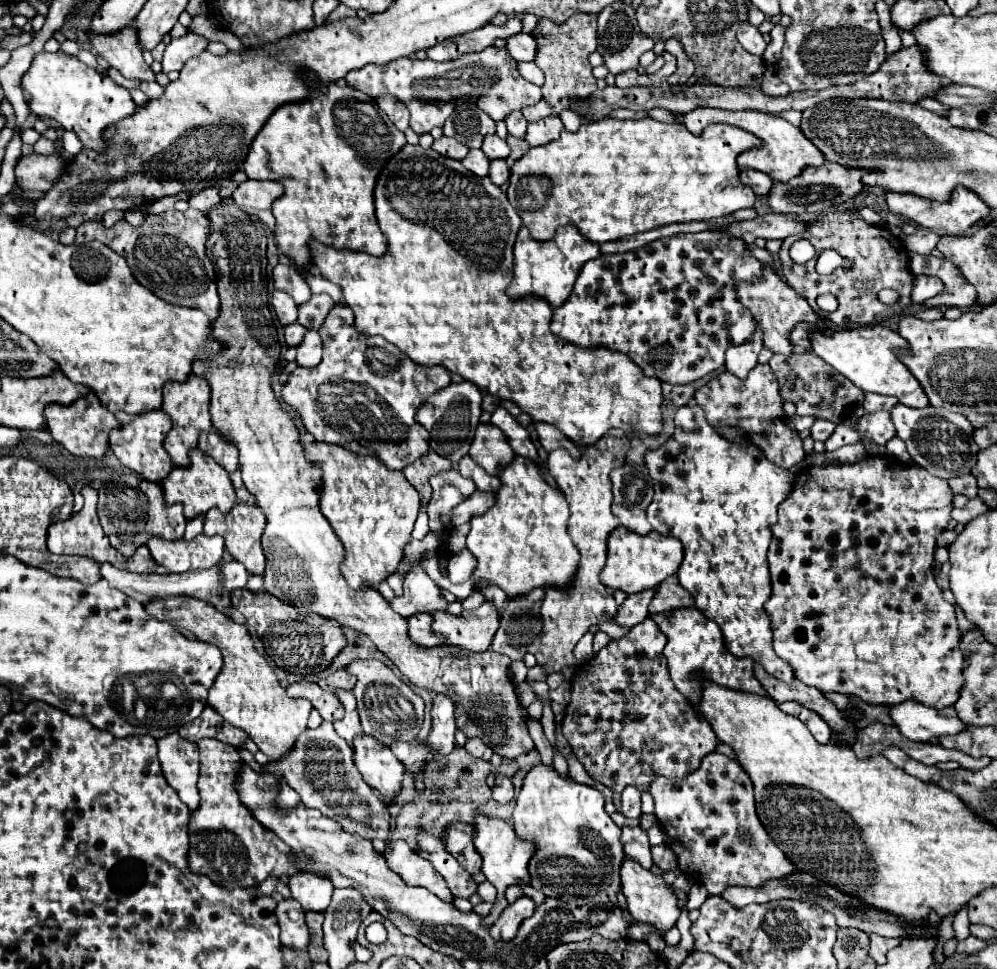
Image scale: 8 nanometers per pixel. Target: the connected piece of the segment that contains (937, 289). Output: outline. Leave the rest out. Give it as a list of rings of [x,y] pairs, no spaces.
[[[915,276],[915,286],[911,293],[911,300],[915,304],[925,302],[927,298],[933,298],[937,294],[943,292],[943,282],[939,278],[931,278],[931,276]]]

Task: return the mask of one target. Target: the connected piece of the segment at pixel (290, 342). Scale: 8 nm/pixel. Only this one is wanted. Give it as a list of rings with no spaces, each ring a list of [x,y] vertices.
[[[297,322],[285,326],[285,344],[287,344],[289,348],[299,346],[299,342],[301,342],[301,338],[303,338],[305,332],[307,332],[307,330],[303,330],[303,326],[299,326]]]

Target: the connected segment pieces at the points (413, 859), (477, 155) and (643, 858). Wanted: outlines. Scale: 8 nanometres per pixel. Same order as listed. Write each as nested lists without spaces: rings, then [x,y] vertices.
[[[403,840],[389,842],[383,856],[387,858],[387,864],[391,866],[391,870],[395,870],[405,884],[423,886],[431,890],[435,896],[439,896],[443,902],[453,904],[453,894],[447,890],[447,884],[443,882],[443,878],[435,874],[435,868],[431,866],[431,862],[423,862],[423,858],[419,858],[419,854],[415,854],[415,850],[411,850]]]
[[[469,150],[467,158],[461,162],[467,170],[471,170],[475,176],[487,176],[489,160],[481,150]]]
[[[623,826],[621,828],[623,834],[621,834],[621,842],[625,846],[625,854],[627,858],[639,862],[643,868],[651,868],[653,866],[653,860],[651,860],[651,846],[649,846],[649,840],[647,840],[647,834],[641,826]]]

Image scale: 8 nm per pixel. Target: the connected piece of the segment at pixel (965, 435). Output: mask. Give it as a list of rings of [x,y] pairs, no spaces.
[[[897,404],[895,410],[891,410],[893,424],[897,428],[897,436],[907,444],[907,450],[915,464],[923,466],[927,472],[935,474],[937,478],[949,480],[953,476],[969,474],[971,468],[977,462],[979,446],[973,440],[973,426],[963,414],[949,412],[943,408],[927,406],[923,410],[907,408],[903,404]]]

